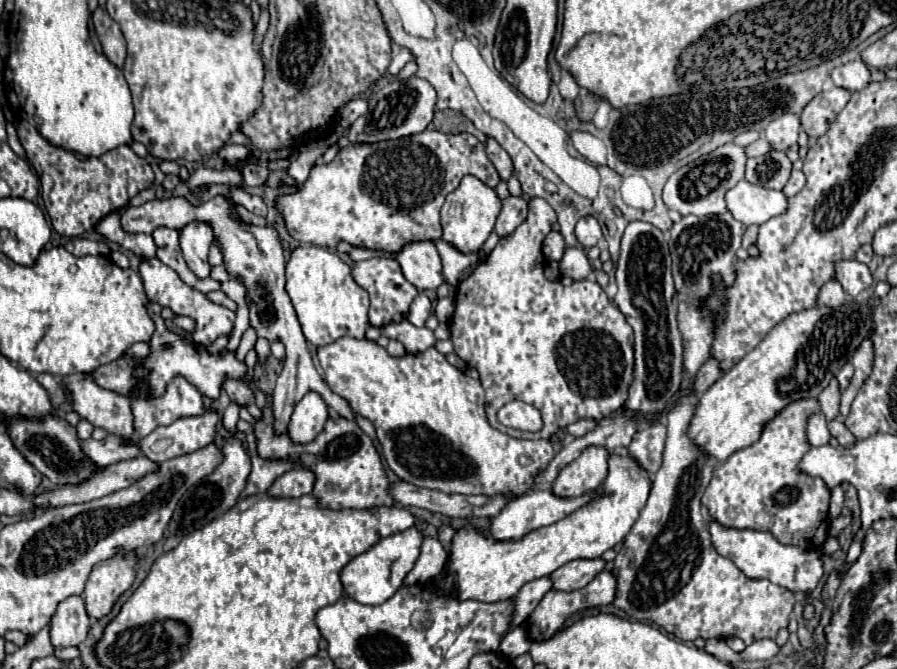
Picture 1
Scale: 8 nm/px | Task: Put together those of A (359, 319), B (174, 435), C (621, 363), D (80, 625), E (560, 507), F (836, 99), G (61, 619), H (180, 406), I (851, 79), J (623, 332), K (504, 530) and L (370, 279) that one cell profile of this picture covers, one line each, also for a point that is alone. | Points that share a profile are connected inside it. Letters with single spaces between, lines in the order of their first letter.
A
B
C J
D G
E K
F
H
I
L

